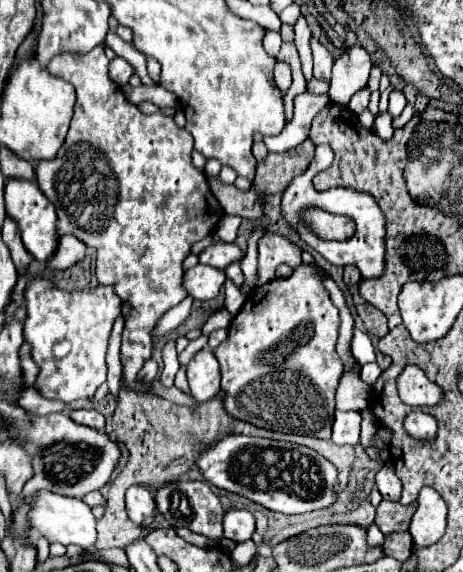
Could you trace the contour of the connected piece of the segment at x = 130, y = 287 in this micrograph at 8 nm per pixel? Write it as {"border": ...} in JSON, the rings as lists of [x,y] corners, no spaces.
{"border":[[[103,46],[93,48],[87,56],[71,60],[71,56],[55,56],[49,64],[49,72],[75,86],[77,104],[67,132],[67,140],[55,160],[43,160],[35,168],[37,184],[41,192],[53,202],[59,222],[59,234],[69,230],[79,236],[87,246],[97,250],[97,280],[103,286],[113,286],[115,294],[129,306],[125,318],[123,342],[121,342],[121,362],[123,362],[123,382],[133,392],[149,392],[159,398],[171,400],[183,406],[195,406],[195,402],[183,394],[179,388],[165,388],[161,382],[143,384],[139,380],[143,363],[151,357],[153,350],[153,330],[161,316],[187,298],[187,290],[181,284],[183,260],[191,254],[191,246],[211,234],[223,216],[221,204],[211,196],[207,188],[205,174],[191,164],[193,136],[179,128],[173,116],[143,114],[135,104],[131,104],[121,88],[107,74],[109,58]]]}

